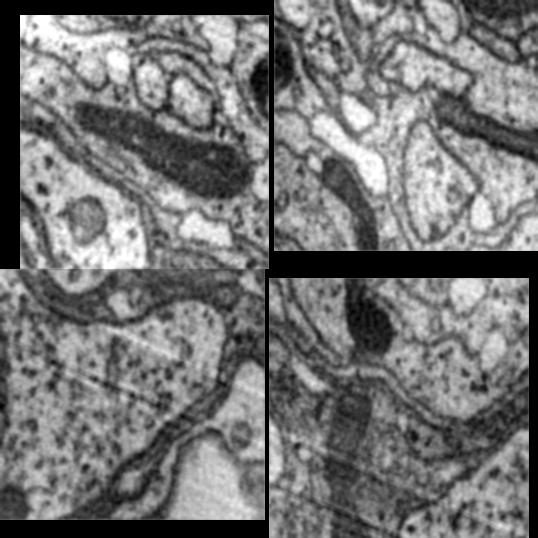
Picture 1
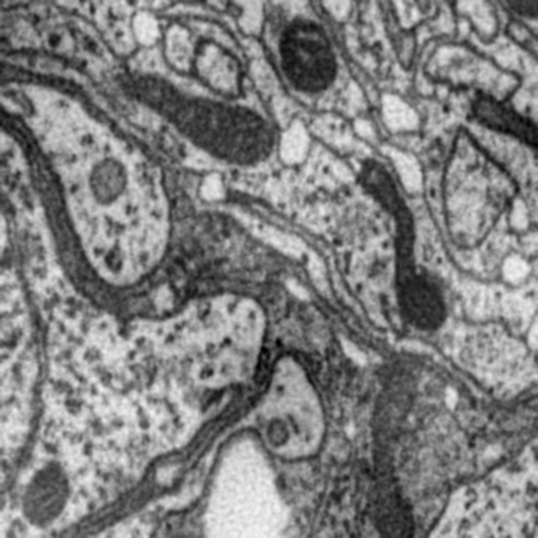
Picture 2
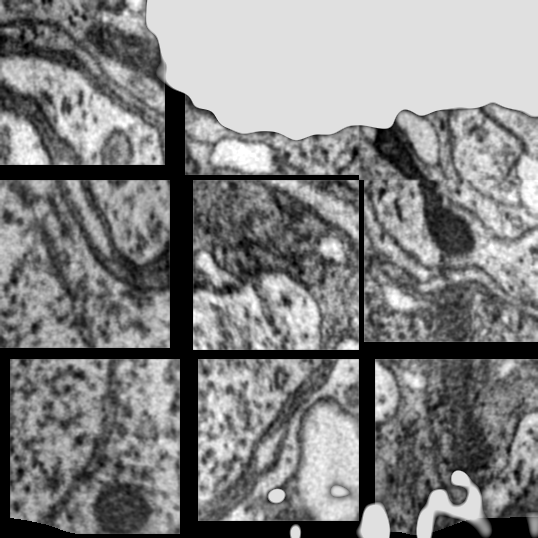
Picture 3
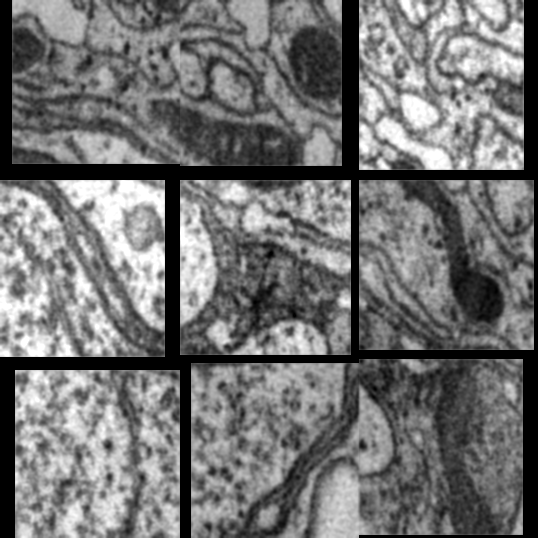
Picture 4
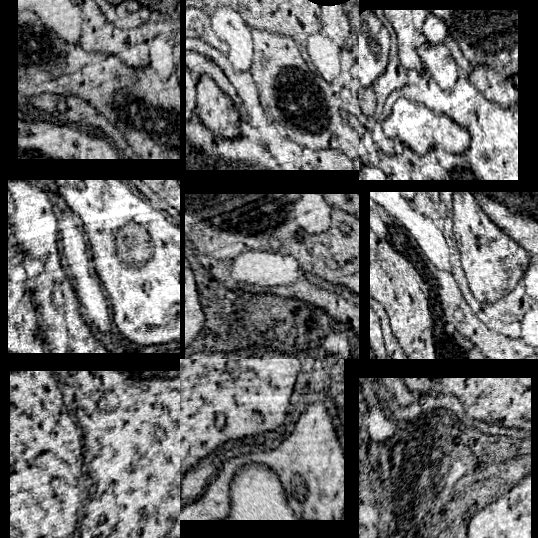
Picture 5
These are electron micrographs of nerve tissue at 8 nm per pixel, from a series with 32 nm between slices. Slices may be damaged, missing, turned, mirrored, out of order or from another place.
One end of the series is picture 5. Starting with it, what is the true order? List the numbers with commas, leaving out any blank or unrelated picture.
5, 3, 1, 4, 2

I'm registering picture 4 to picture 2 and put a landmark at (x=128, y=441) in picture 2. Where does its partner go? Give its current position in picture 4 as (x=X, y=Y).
(x=225, y=489)

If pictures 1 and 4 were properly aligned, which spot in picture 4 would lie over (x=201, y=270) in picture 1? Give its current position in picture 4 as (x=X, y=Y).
(x=296, y=291)

